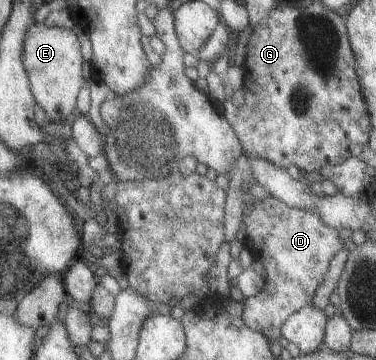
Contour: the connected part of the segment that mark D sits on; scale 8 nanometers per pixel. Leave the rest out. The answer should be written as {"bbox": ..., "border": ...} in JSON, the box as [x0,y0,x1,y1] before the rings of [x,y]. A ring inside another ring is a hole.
{"bbox":[242,195,343,340],"border":[[[272,195],[263,201],[256,200],[251,210],[246,209],[244,224],[243,235],[254,241],[254,251],[264,265],[267,280],[265,288],[258,295],[250,296],[244,301],[242,318],[246,325],[263,333],[269,340],[278,340],[281,335],[281,325],[293,313],[312,304],[314,293],[323,285],[324,275],[336,253],[341,251],[343,241],[338,239],[338,229],[326,225],[320,215],[292,207]]]}

